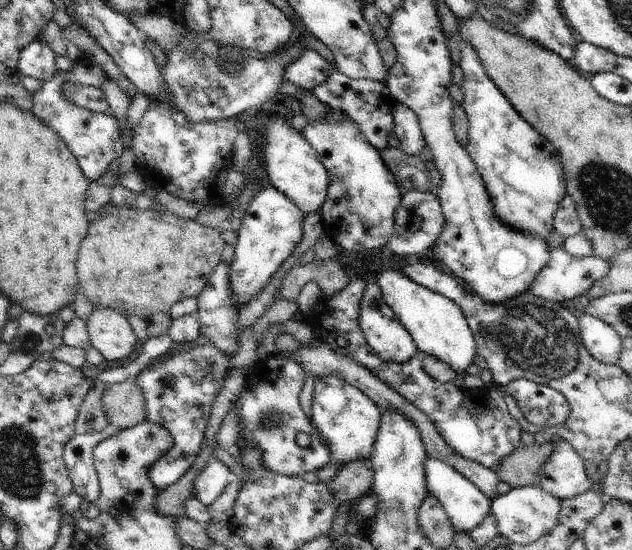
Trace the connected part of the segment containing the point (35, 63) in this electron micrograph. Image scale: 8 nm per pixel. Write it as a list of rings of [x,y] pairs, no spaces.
[[[44,39],[33,40],[31,44],[24,46],[17,60],[17,74],[28,76],[43,82],[49,82],[57,76],[57,66],[55,66],[57,55],[48,46]]]

